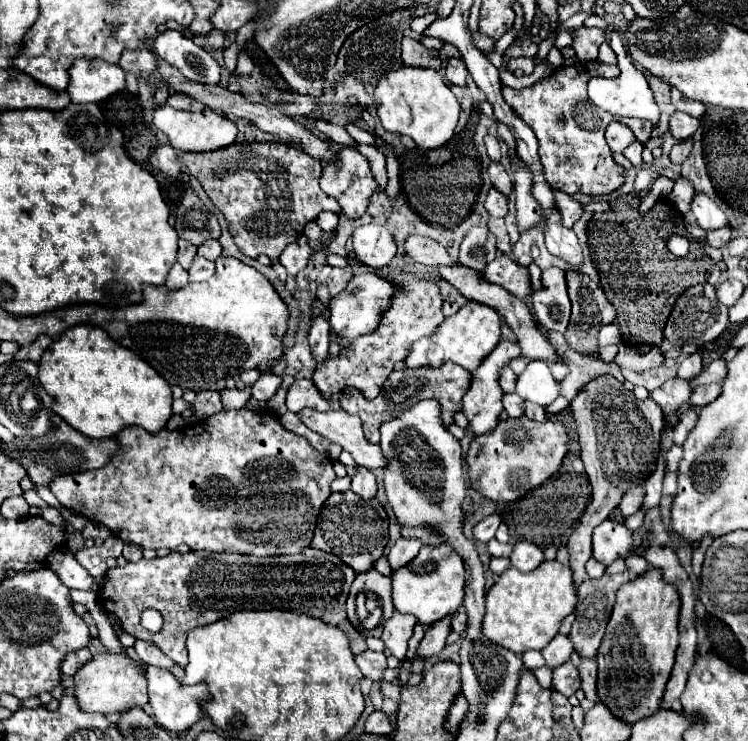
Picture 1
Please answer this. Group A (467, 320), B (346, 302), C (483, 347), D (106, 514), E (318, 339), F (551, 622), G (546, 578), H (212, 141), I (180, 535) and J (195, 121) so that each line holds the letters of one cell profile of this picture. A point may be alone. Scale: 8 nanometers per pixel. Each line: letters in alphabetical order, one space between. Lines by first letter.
A C
B
D I
E
F G
H J

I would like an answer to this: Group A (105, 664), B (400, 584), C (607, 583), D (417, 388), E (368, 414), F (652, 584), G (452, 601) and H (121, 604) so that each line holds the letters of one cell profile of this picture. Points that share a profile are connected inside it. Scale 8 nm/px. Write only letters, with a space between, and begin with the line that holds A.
A
B G
C
D E
F
H

